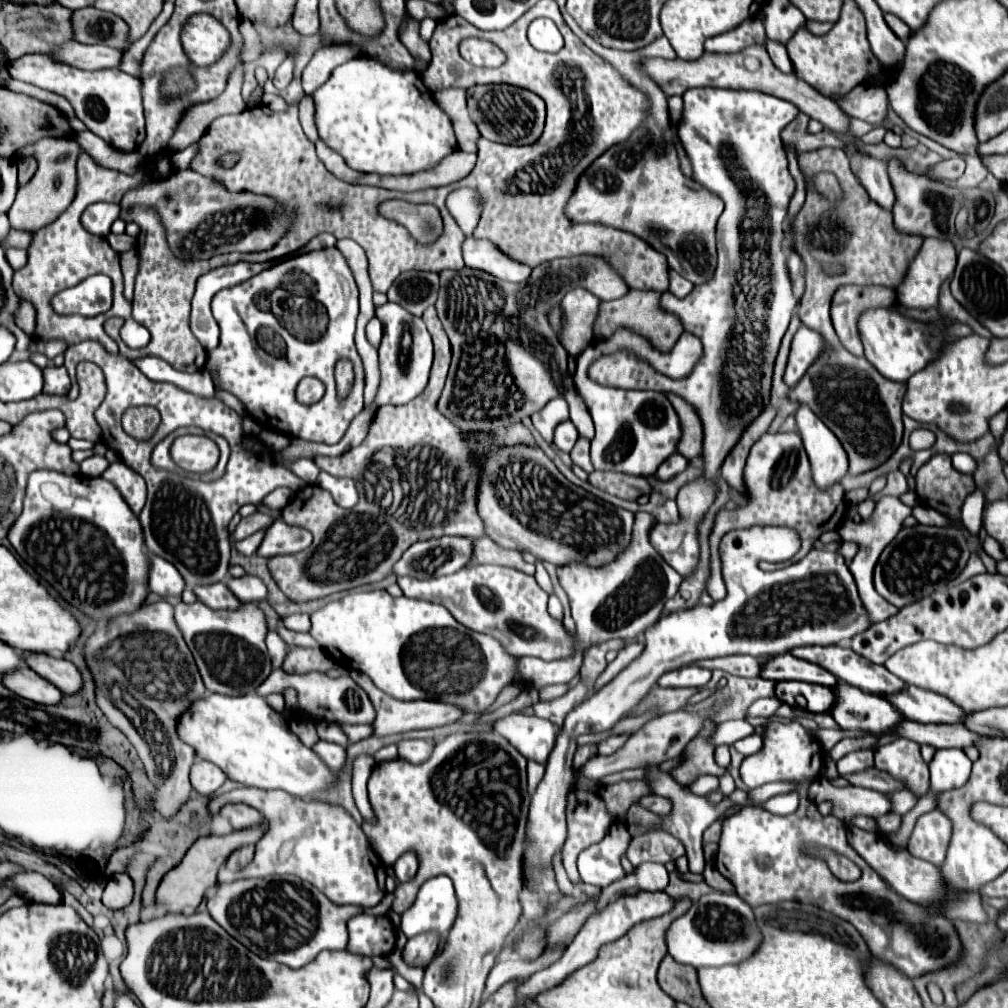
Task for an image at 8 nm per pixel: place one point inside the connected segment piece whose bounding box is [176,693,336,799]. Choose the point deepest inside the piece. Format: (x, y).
(250, 742)

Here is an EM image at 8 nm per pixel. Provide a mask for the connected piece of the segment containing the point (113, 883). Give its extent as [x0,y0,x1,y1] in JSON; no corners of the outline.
[102,873,132,909]

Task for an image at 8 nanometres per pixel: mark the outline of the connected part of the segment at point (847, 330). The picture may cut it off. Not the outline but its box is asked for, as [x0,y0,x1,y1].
[830,285,896,355]

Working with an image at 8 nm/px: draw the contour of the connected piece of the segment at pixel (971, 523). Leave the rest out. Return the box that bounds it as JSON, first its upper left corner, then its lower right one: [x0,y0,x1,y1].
[962,489,984,537]

